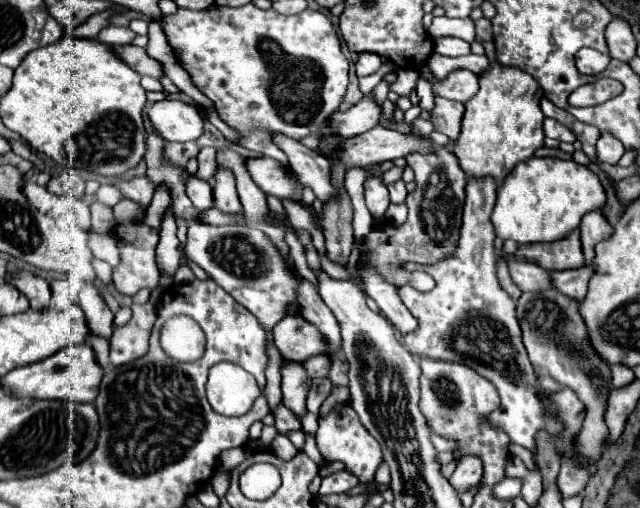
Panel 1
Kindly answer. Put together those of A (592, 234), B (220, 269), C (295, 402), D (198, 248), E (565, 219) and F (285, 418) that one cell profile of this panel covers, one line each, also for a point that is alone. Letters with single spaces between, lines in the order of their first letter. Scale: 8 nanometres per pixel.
A
B D
C
E
F

